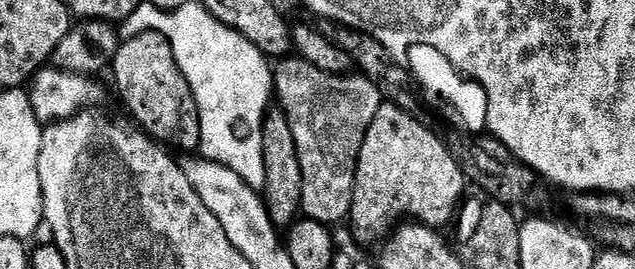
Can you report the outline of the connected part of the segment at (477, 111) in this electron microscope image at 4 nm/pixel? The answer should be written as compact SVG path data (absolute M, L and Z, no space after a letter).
M416 43L404 49L404 65L409 70L414 87L418 92L420 101L424 107L428 106L435 112L441 114L451 123L461 127L458 128L466 135L480 135L486 131L486 92L479 84L466 83L467 86L458 84L458 75L447 70L447 56L440 53L435 46Z

